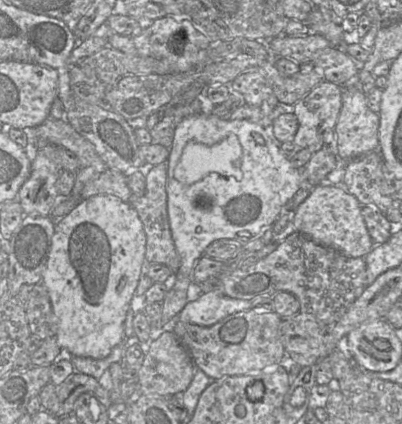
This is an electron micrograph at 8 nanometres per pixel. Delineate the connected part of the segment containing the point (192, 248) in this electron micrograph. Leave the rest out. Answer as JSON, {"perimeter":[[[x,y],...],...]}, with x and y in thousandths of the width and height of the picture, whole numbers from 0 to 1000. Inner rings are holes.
{"perimeter":[[[510,269],[468,274],[440,295],[420,354],[413,425],[415,500],[448,627],[418,667],[418,689],[400,712],[405,767],[440,750],[465,717],[468,679],[480,665],[483,625],[527,571],[577,564],[614,573],[632,564],[687,524],[701,488],[746,446],[746,401],[701,363],[657,300],[614,283],[557,283],[535,271]],[[572,316],[592,323],[602,349],[602,403],[592,417],[557,417],[525,406],[475,436],[458,436],[435,422],[435,396],[470,333],[527,344]]]}

